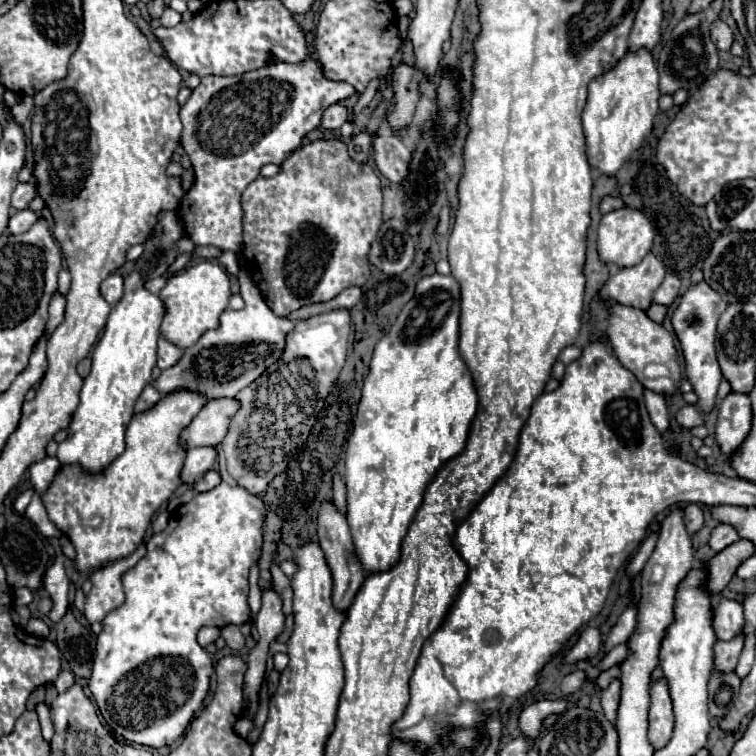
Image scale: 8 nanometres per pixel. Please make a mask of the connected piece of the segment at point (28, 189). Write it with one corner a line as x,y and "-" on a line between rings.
18,183
12,193
12,207
14,209
26,209
28,203
36,197
38,189
34,183

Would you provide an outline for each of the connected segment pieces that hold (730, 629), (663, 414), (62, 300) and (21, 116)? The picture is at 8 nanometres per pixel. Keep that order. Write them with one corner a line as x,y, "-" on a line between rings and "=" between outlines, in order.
720,599
714,607
716,637
722,641
730,641
742,633
742,627
744,627
742,603
732,599
=
644,391
646,397
646,407
648,407
648,415
650,421
654,423
654,427
658,429
658,433
666,433
668,425
670,425
670,415
668,415
668,407
666,407
666,399
662,395
656,395
652,391
=
56,291
54,297
50,299
50,319
46,323
46,337
50,337
54,333
54,329
64,321
64,311
66,311
66,297
=
22,95
22,99
12,107
14,121
18,121
18,125
26,125
32,109
34,109
34,99
30,95

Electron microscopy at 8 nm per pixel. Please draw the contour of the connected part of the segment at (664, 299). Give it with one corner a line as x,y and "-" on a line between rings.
666,275
662,285
654,291
654,303
660,303
660,305
670,305
678,295
680,295
680,279
676,275

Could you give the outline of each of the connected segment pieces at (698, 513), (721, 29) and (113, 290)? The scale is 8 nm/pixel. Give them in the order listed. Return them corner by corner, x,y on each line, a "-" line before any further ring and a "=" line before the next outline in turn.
688,503
688,505
684,507
684,523
686,523
688,533
700,531
700,527
702,527
702,523
704,523
704,517
702,517
702,505
=
714,21
714,25
712,25
712,41
720,51
730,51
732,41
734,41
732,29
724,21
=
118,273
108,275
100,285
100,293
110,305
116,305
124,295
124,279

